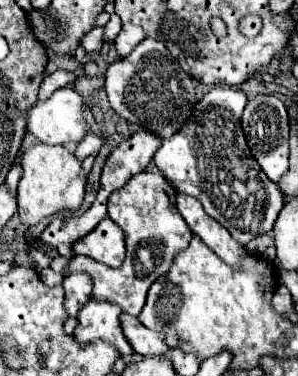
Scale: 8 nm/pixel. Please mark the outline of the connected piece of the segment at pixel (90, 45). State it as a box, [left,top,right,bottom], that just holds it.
[81,27,103,52]

